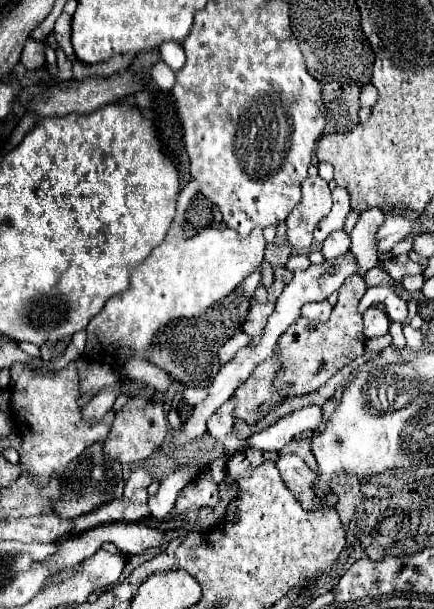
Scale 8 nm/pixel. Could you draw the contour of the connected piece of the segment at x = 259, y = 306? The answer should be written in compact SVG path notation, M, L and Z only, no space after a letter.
M257 301L251 303L249 317L243 325L243 331L251 335L251 343L261 335L261 329L265 327L271 313L273 313L273 303L257 303Z

